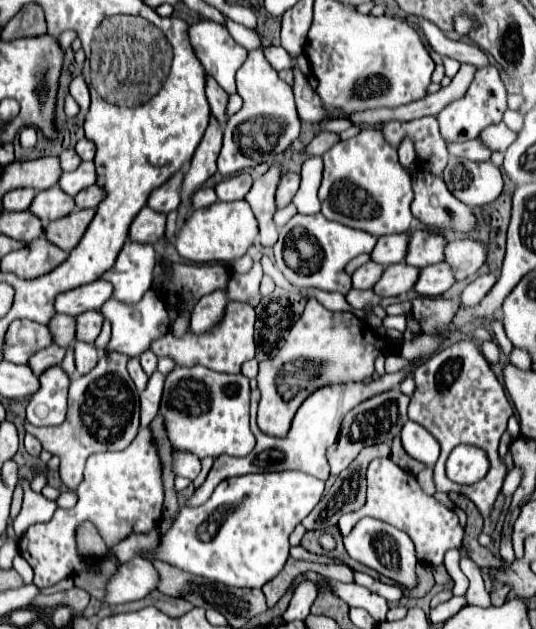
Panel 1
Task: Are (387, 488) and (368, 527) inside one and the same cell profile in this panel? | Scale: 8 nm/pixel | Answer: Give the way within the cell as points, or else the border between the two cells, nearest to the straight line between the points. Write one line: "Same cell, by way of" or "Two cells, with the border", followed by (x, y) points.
Two cells, with the border (344, 537), (351, 533), (354, 525), (359, 520), (366, 517), (376, 518), (405, 532), (414, 542), (416, 555)

